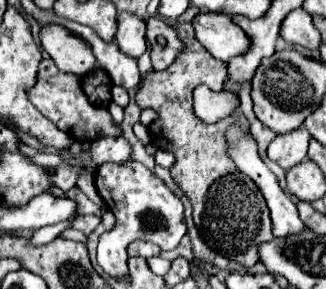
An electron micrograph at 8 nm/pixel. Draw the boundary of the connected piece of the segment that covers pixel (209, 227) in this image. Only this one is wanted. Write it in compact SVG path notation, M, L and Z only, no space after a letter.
M180 23L174 27L178 29L180 39L186 43L186 49L174 59L168 69L152 69L150 73L146 73L144 83L136 93L136 103L138 107L152 107L158 113L158 119L152 121L148 133L156 147L166 149L176 157L170 173L174 183L184 191L194 207L192 217L202 241L212 251L244 267L252 267L254 263L258 263L258 245L274 239L270 209L256 183L250 179L246 183L244 173L236 169L236 163L228 157L228 141L224 141L224 133L228 131L228 125L232 125L232 117L240 117L240 125L244 125L244 129L248 131L250 121L240 113L234 113L226 117L226 121L218 123L204 123L194 115L192 91L200 83L208 85L216 93L222 91L224 81L228 79L228 67L224 61L214 59L196 41L192 23Z

